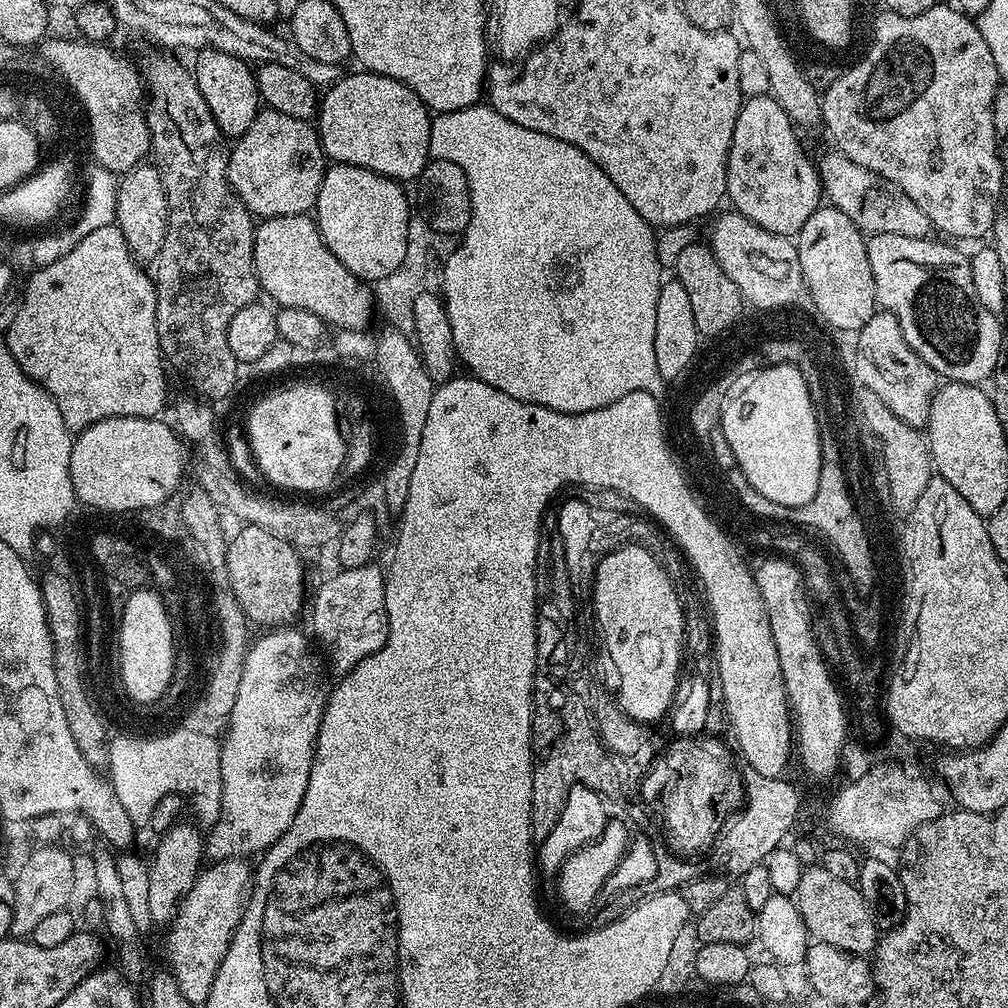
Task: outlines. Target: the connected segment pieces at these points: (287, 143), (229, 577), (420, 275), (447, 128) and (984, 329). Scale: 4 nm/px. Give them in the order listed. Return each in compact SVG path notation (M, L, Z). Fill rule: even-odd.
M267 106L261 107L256 113L246 134L235 137L228 153L228 184L256 218L303 216L311 213L316 207L325 171L326 157L324 147L320 145L319 131L309 121L290 118L290 114L282 114Z
M248 524L238 538L230 542L224 554L224 567L227 587L236 595L240 609L253 625L265 624L263 627L268 630L288 626L303 608L305 611L305 561L294 545L274 537L261 526Z
M414 214L409 217L407 226L406 255L400 266L393 273L375 281L374 302L379 315L389 320L393 329L405 334L413 331L414 301L420 294L431 292L439 283L440 268L438 260L436 264L436 250L434 240L438 234L430 227L429 222L422 214ZM436 284L436 285L435 285Z
M484 102L433 115L428 155L434 160L462 166L472 195L470 222L459 237L460 245L442 264L442 299L448 309L459 363L465 364L468 367L465 369L476 379L502 390L502 394L510 394L510 398L559 412L598 410L631 392L649 392L651 396L663 397L666 382L662 374L658 374L658 362L654 358L654 322L642 322L640 306L640 240L650 238L654 228L645 222L638 210L634 210L634 206L630 206L630 202L626 202L626 194L610 182L607 174L582 150L570 146L570 142L550 138L550 134L538 134L538 130L526 130L518 126L518 122L510 122L510 118L502 118L498 110Z
M903 234L869 235L868 257L874 274L876 299L879 307L892 314L902 328L906 342L918 358L935 370L937 377L957 384L979 385L991 377L1000 357L1002 329L997 313L986 310L974 294L970 278L970 259L963 256L951 243L939 244L936 238L905 238Z

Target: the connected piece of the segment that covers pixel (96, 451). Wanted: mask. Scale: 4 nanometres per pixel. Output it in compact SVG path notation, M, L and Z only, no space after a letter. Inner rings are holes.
M115 416L106 418L102 422L92 424L84 429L72 441L70 454L70 478L72 488L76 491L77 501L86 504L102 513L105 507L135 507L141 504L153 504L163 499L179 480L180 468L186 464L186 444L178 435L177 429L171 423L163 424L163 419L149 418L147 416Z

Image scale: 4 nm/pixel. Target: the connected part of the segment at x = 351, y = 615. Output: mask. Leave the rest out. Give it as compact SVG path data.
M377 563L364 564L362 567L352 567L341 569L337 572L336 575L321 581L318 586L318 590L316 592L316 596L314 598L314 604L310 606L310 612L312 608L312 628L314 630L314 634L320 644L319 651L321 652L323 661L325 665L331 670L331 668L336 672L335 675L341 676L348 673L351 669L354 668L362 660L362 658L368 657L372 653L376 653L378 650L385 645L386 638L389 636L389 620L388 615L386 614L385 608L385 588L384 588L384 577L385 573L382 568L377 567Z

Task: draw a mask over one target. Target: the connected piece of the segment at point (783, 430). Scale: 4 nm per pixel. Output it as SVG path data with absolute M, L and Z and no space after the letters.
M770 365L761 367L748 381L744 389L740 388L725 400L719 426L724 431L726 442L730 442L736 465L762 498L770 498L770 502L778 502L778 506L806 506L818 490L821 438L817 409L812 408L814 400L808 393L803 375L794 365Z

